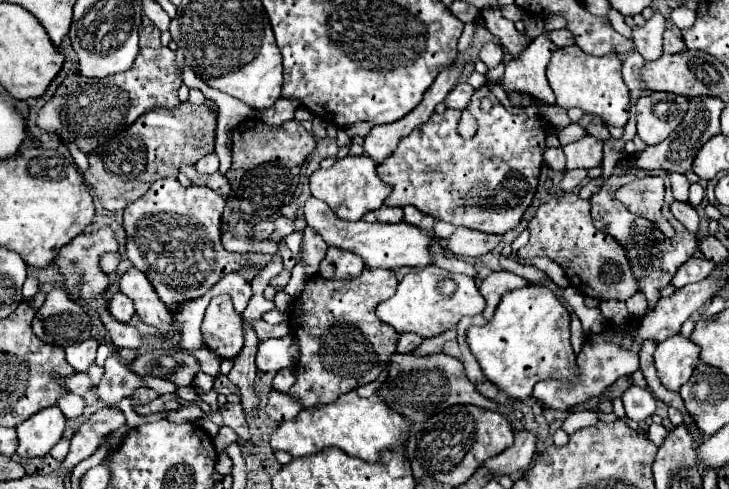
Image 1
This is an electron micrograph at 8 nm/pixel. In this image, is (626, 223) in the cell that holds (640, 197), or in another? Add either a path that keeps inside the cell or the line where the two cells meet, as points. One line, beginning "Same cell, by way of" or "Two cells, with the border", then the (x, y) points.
Two cells, with the border (630, 182), (616, 192), (617, 199), (621, 199), (622, 204), (631, 213), (647, 218), (650, 222), (655, 223), (655, 229), (665, 236)

